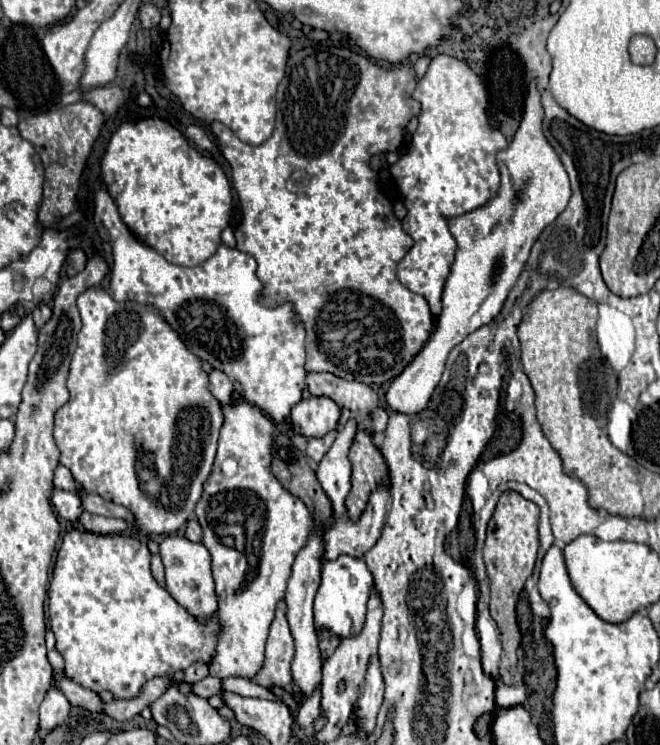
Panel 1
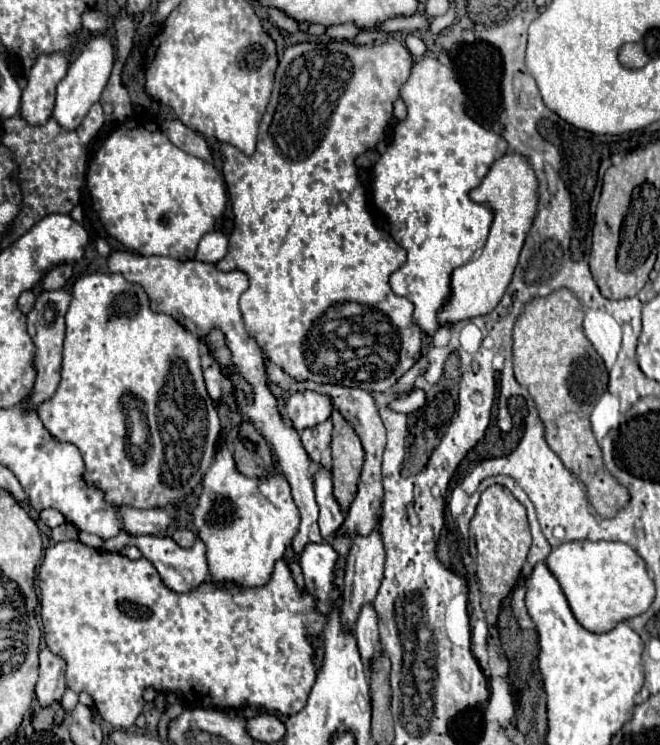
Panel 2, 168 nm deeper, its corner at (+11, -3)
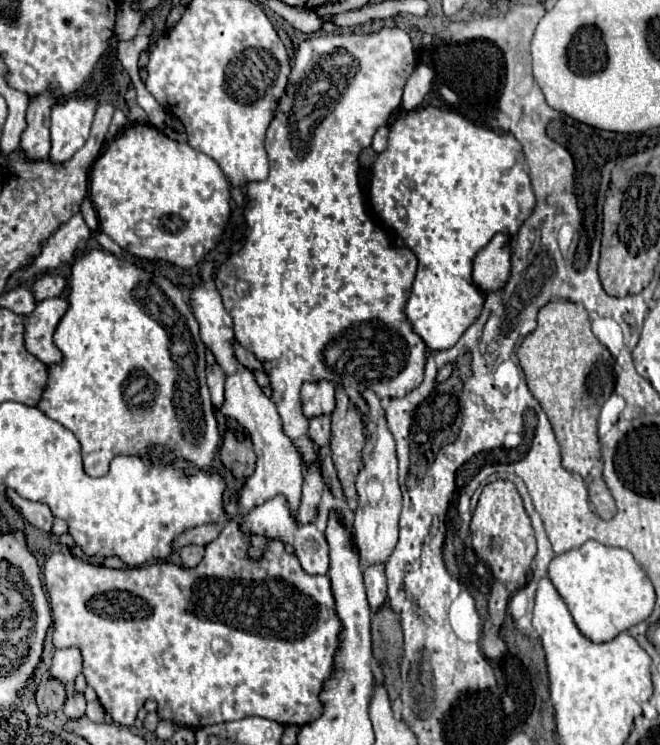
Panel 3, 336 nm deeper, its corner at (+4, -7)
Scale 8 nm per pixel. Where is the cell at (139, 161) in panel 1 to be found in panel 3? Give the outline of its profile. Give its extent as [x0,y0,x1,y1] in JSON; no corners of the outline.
[90,125,230,269]

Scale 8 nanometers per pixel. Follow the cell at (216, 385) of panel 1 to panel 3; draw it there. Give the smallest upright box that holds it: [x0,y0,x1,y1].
[206,365,226,409]

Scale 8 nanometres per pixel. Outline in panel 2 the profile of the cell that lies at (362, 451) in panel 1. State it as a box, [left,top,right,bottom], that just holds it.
[333,411,365,511]

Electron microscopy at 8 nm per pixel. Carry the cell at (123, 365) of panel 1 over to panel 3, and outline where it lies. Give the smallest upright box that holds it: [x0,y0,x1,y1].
[38,249,220,475]

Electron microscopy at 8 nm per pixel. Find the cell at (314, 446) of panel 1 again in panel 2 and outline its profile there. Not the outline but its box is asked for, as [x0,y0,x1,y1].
[299,419,333,463]

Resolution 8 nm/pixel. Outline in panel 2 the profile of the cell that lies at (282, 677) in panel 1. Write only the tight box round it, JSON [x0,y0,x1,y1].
[39,541,325,729]

